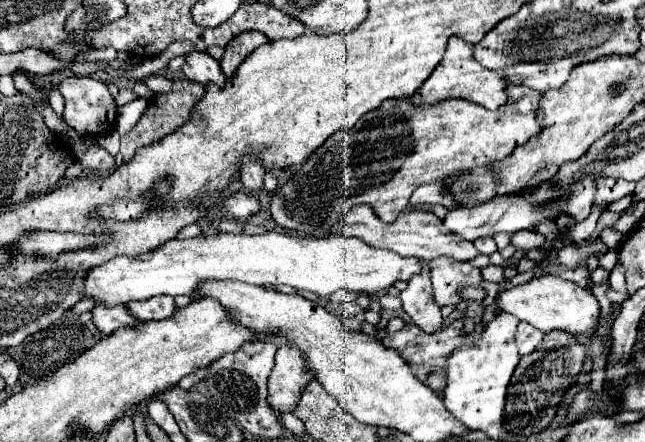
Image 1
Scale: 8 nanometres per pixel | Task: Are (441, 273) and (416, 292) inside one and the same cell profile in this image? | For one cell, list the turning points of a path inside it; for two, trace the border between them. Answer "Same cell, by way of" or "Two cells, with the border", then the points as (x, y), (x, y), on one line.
Two cells, with the border (429, 261), (431, 283), (433, 286), (433, 295), (435, 301), (437, 301), (437, 303), (441, 307)

